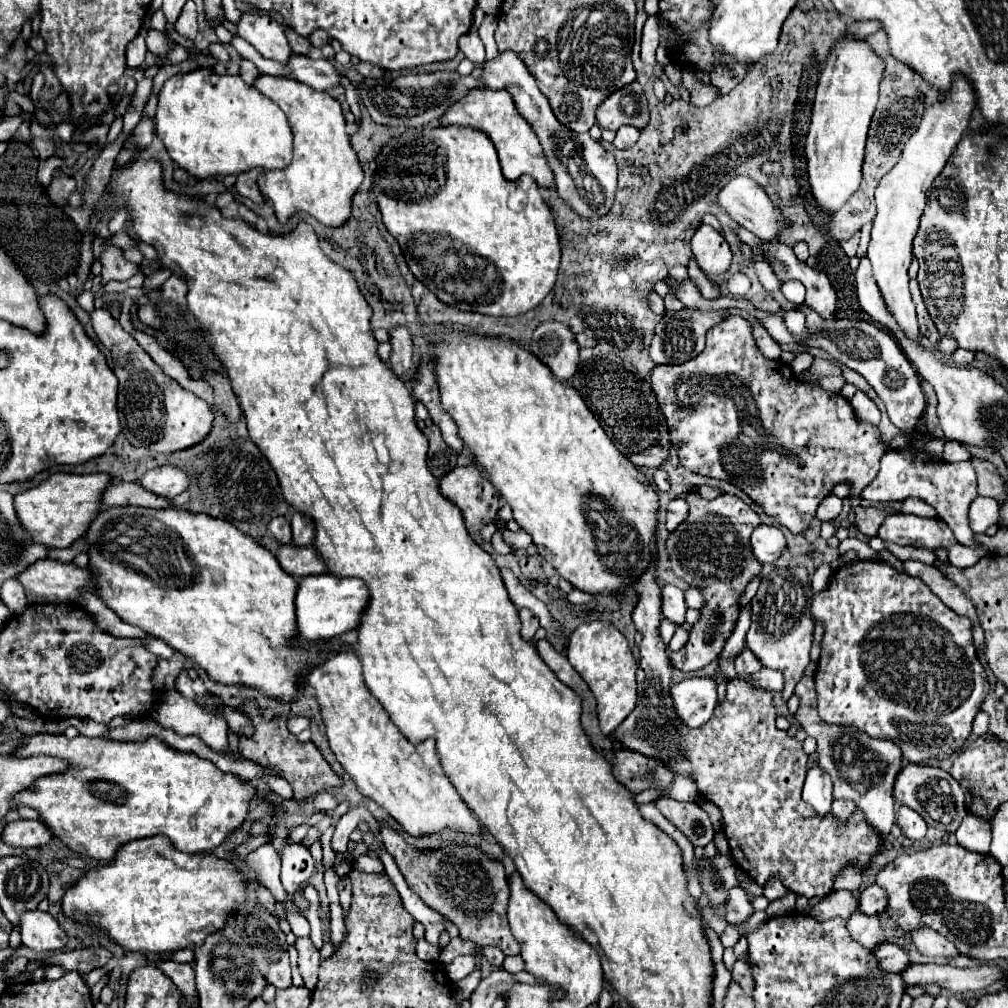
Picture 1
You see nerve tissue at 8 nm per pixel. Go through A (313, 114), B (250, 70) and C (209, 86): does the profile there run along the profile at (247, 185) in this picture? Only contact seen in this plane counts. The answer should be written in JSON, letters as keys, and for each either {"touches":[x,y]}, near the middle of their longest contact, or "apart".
{"A":{"touches":[258,187]},"B":"apart","C":{"touches":[250,169]}}

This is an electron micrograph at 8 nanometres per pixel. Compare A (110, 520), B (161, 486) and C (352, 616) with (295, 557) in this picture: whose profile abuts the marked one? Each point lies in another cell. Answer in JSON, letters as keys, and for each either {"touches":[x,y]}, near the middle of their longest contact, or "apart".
{"A":{"touches":[283,569]},"B":"apart","C":{"touches":[312,574]}}

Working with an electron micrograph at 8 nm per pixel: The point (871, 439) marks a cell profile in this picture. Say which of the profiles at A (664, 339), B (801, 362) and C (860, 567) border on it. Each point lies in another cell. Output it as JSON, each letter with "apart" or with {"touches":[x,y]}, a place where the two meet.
{"A":{"touches":[696,355]},"B":{"touches":[792,371]},"C":"apart"}

